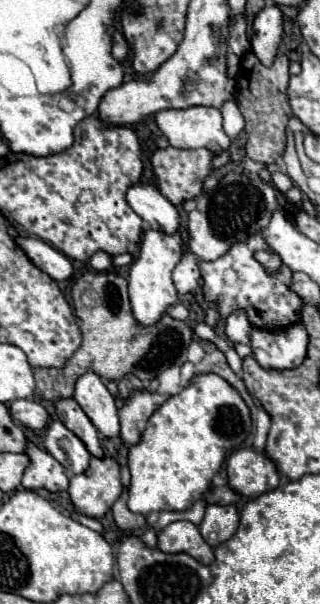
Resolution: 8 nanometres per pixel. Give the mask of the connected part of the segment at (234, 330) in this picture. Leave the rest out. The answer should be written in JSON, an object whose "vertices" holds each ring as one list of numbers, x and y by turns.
{"vertices":[[235,310,225,318,225,334,231,344,237,344,237,342,249,344,249,330,251,330,251,324,243,310]]}

